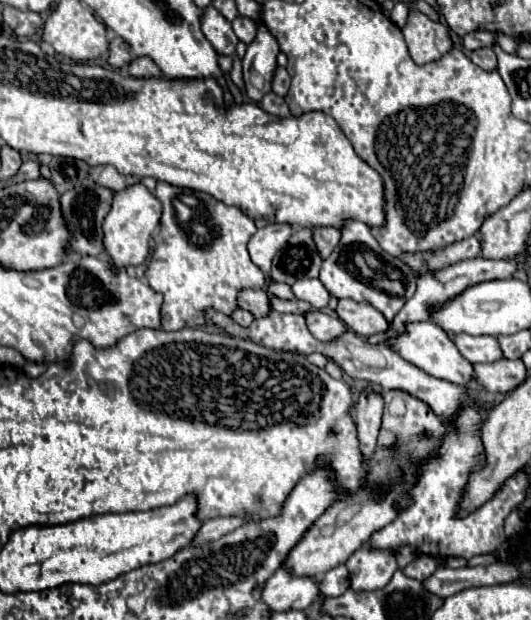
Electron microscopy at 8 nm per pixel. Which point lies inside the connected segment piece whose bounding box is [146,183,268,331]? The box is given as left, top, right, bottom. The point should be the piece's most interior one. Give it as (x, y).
(192, 277)

